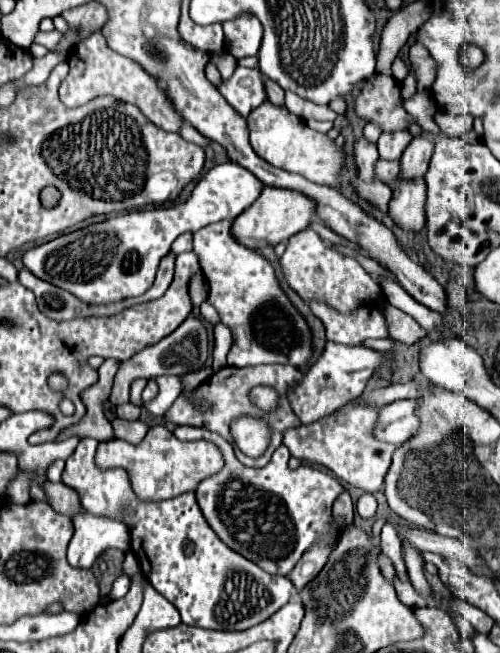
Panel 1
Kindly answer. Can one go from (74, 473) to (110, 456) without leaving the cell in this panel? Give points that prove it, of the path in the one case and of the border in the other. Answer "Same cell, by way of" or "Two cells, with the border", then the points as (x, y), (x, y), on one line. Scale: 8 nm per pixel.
Two cells, with the border (100, 442), (95, 455), (96, 462), (105, 469), (115, 467), (125, 469), (130, 479), (130, 486), (136, 496)

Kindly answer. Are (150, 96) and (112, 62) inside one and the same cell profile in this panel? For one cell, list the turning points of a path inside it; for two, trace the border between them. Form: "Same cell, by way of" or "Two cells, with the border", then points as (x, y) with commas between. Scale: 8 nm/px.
Same cell, by way of (133, 78)

